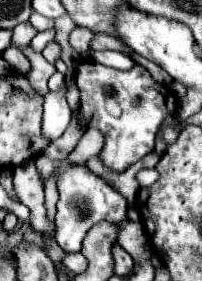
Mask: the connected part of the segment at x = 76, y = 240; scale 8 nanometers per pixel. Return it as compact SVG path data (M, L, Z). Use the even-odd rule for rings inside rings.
M39 156L35 160L35 166L43 180L55 176L57 192L59 192L57 216L55 216L55 238L65 252L79 252L81 242L93 224L101 220L109 220L109 222L127 220L127 200L115 188L111 188L103 178L93 174L87 166L69 164L67 160L51 160L47 156Z

